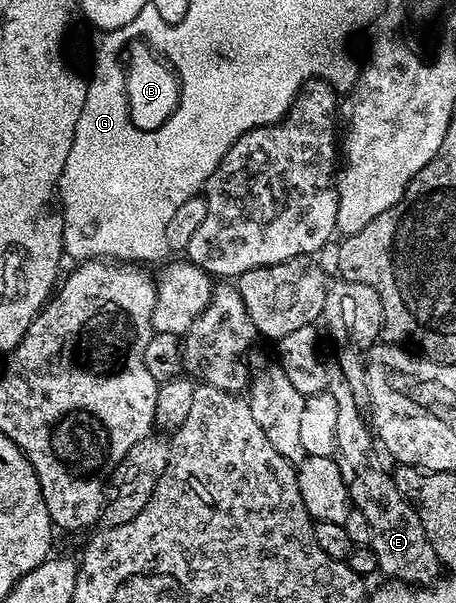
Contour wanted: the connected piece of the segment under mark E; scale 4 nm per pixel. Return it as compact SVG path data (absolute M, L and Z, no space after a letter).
M338 379L333 382L332 392L336 399L334 462L340 467L340 475L346 484L353 508L359 509L364 519L368 519L369 546L376 555L379 570L390 576L387 578L403 585L415 587L433 585L440 577L438 573L440 562L424 531L424 523L420 523L418 510L396 487L388 469L386 473L385 467L378 462L379 450L376 448L375 434L364 420L364 414L356 407L356 395L352 395L352 387L348 387L346 381Z

